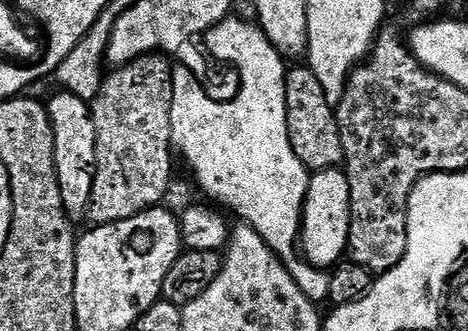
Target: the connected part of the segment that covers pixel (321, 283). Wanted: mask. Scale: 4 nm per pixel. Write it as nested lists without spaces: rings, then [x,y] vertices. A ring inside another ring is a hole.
[[[237,19],[221,21],[214,29],[208,30],[204,44],[214,61],[226,57],[226,61],[242,65],[242,77],[246,77],[246,85],[250,85],[254,93],[238,97],[238,105],[210,105],[210,101],[202,97],[207,86],[194,78],[195,70],[175,68],[170,116],[173,148],[181,160],[182,157],[186,160],[199,187],[212,200],[231,209],[239,222],[253,227],[256,235],[264,239],[309,301],[329,302],[330,273],[317,269],[300,255],[302,208],[311,174],[306,165],[296,159],[288,135],[287,62],[257,24]]]

